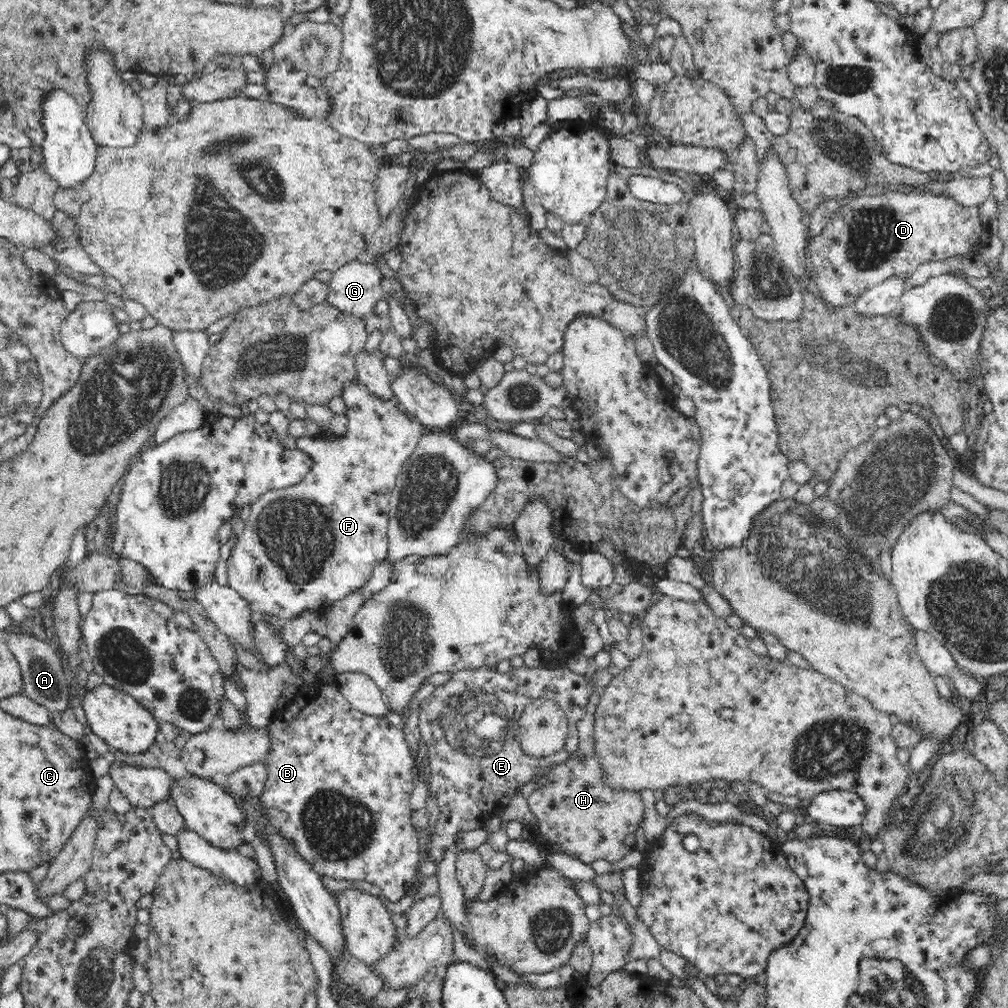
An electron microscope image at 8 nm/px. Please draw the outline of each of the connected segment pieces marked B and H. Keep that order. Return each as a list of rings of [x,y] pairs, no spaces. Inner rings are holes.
[[[314,679],[300,688],[301,694],[292,701],[282,705],[266,727],[264,734],[269,740],[269,750],[265,752],[264,759],[260,763],[266,767],[266,778],[264,778],[264,790],[257,799],[257,806],[260,808],[261,816],[264,816],[269,830],[273,836],[280,837],[284,841],[288,854],[300,857],[306,861],[314,872],[322,877],[336,880],[365,880],[370,884],[376,884],[380,893],[386,899],[396,902],[408,892],[410,884],[413,883],[415,865],[418,862],[420,849],[418,849],[418,839],[414,835],[414,827],[410,823],[412,792],[415,788],[411,769],[413,760],[408,744],[404,740],[402,728],[396,727],[387,717],[364,714],[359,710],[354,710],[333,683],[327,683],[321,679]]]
[[[574,756],[563,765],[540,772],[536,777],[548,773],[548,783],[541,789],[536,789],[528,798],[530,808],[537,814],[539,828],[534,829],[539,840],[556,843],[561,852],[576,857],[584,864],[592,864],[596,860],[606,860],[610,864],[622,860],[628,852],[636,849],[636,830],[643,828],[645,804],[641,793],[632,791],[615,791],[605,788],[600,780],[600,768],[595,758],[586,762],[576,762]]]

